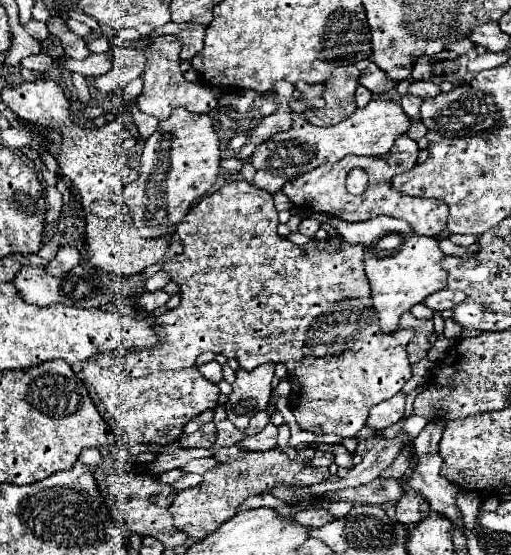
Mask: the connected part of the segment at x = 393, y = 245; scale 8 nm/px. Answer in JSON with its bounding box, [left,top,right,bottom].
[325,216,449,334]

